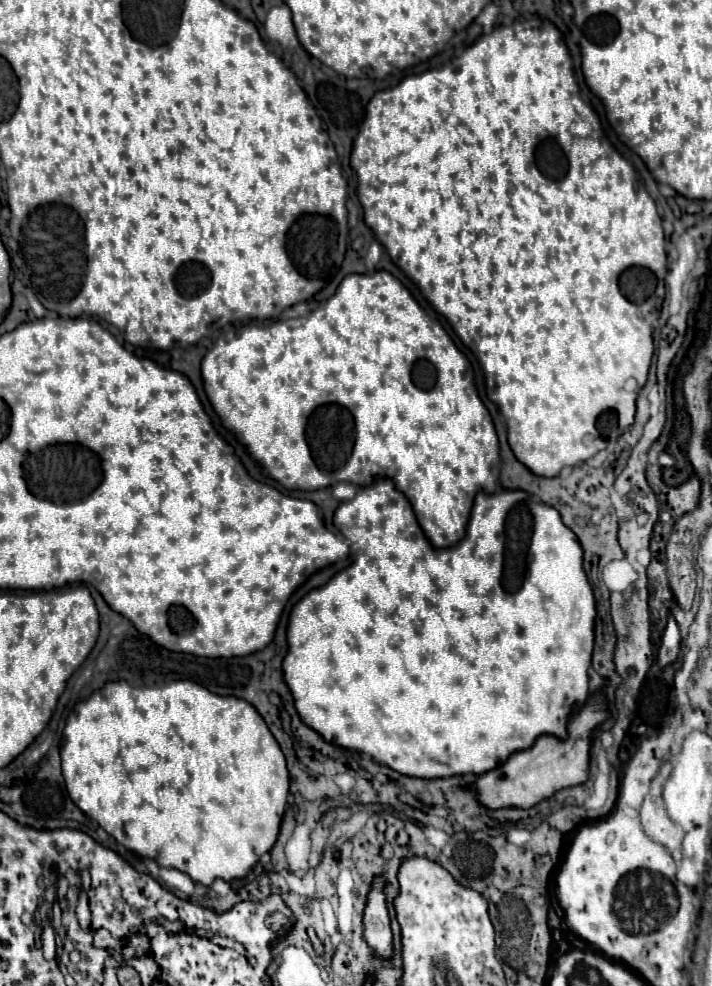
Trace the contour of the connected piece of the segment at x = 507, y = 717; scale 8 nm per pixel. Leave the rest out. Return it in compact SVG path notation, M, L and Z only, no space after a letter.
M376 479L372 485L360 489L356 493L354 499L340 503L340 507L334 511L334 525L338 527L338 531L342 533L344 539L348 539L348 543L352 545L354 551L358 551L354 555L354 561L342 569L338 575L334 575L324 587L310 591L304 599L300 599L292 611L290 611L290 621L288 621L288 629L286 629L286 641L288 641L288 653L282 661L282 671L284 671L284 683L288 685L292 697L294 697L294 707L300 715L300 719L314 729L326 743L350 749L350 751L358 751L358 753L368 753L374 761L378 761L380 765L388 765L390 769L408 775L408 777L420 777L420 779L436 779L436 777L452 777L452 775L482 775L490 769L500 767L514 751L520 749L528 749L540 735L554 735L558 739L566 739L568 737L568 719L572 717L572 713L576 709L580 709L586 699L588 699L588 667L590 667L590 657L592 657L592 645L594 645L594 617L596 617L596 607L594 607L594 593L592 587L584 575L582 569L582 551L580 551L580 543L576 543L576 535L572 535L572 531L568 531L568 527L564 527L560 513L544 503L540 503L536 497L524 493L524 491L510 491L503 489L496 495L488 495L488 493L478 493L474 499L470 521L468 521L466 529L466 537L450 547L450 549L434 549L428 539L424 537L420 525L416 523L416 515L412 511L412 505L408 503L408 499L394 487L394 483L390 479Z

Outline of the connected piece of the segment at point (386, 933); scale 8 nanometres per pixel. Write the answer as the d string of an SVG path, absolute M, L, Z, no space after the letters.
M384 877L376 879L368 903L366 903L366 913L364 913L364 937L366 943L376 951L380 957L390 957L392 955L392 933L390 933L390 919L388 919L388 909L386 901L382 895L384 887Z

